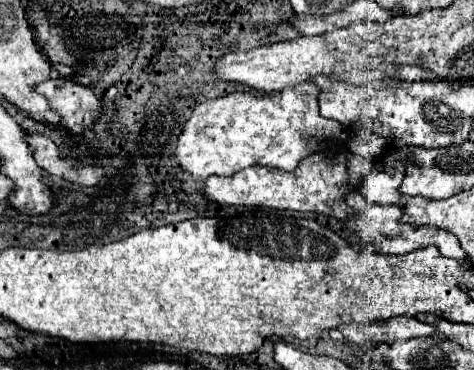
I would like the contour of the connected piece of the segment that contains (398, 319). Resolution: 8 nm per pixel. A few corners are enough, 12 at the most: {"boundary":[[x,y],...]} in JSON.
{"boundary":[[411,316],[341,324],[345,340],[357,344],[431,336],[435,328]]}

